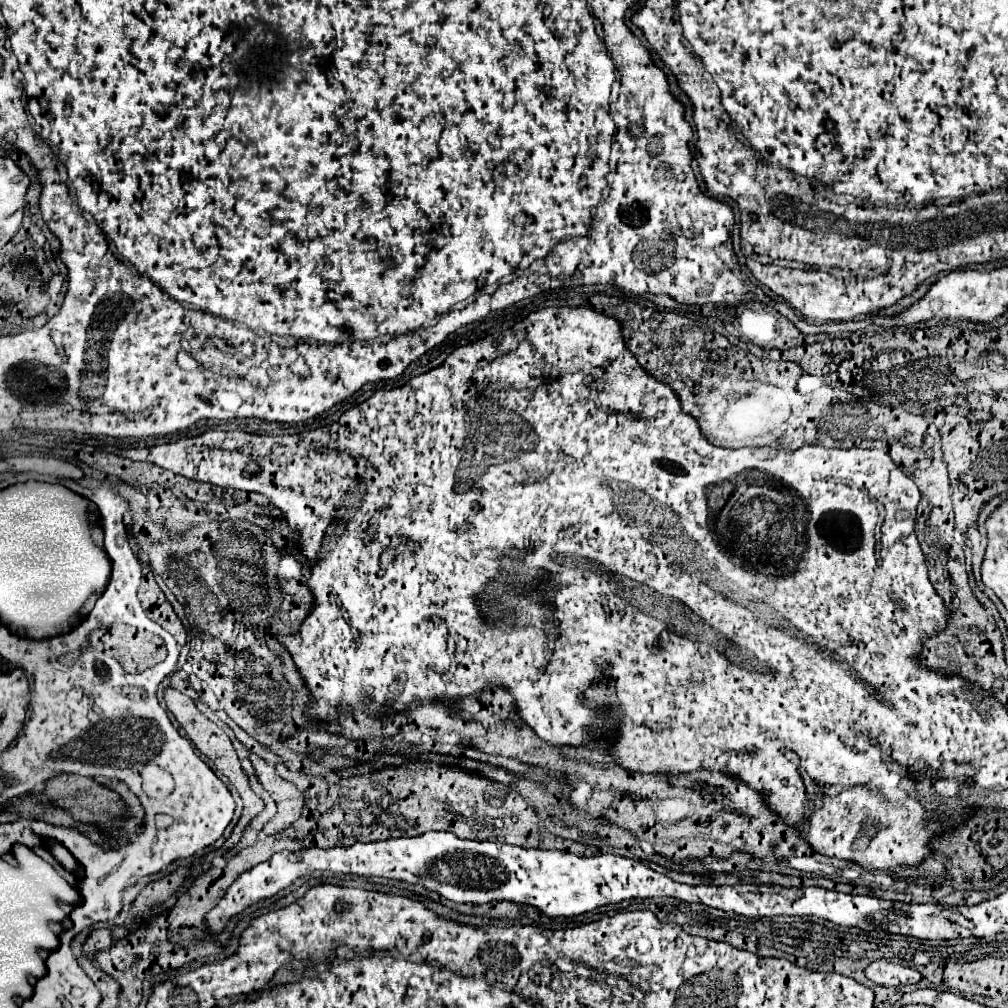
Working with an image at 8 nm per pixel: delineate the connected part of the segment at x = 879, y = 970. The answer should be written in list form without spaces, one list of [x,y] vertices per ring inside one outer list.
[[[875,960],[871,962],[865,970],[865,976],[881,986],[905,986],[905,984],[915,984],[921,980],[921,974],[913,968],[901,966],[901,964],[891,964],[887,960]]]

